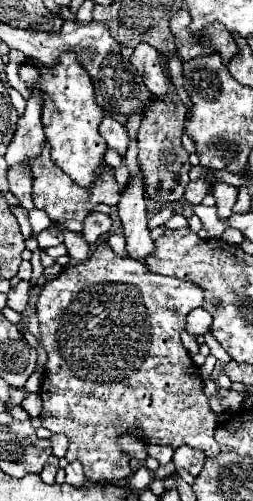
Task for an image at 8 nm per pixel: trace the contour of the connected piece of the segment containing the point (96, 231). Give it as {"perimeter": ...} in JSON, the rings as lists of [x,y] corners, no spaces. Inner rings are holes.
{"perimeter":[[[94,211],[94,213],[90,213],[90,215],[84,219],[84,231],[82,231],[82,235],[84,235],[84,239],[92,245],[92,243],[96,243],[102,235],[106,235],[106,233],[110,231],[110,227],[112,227],[110,215],[104,215],[104,213]]]}

